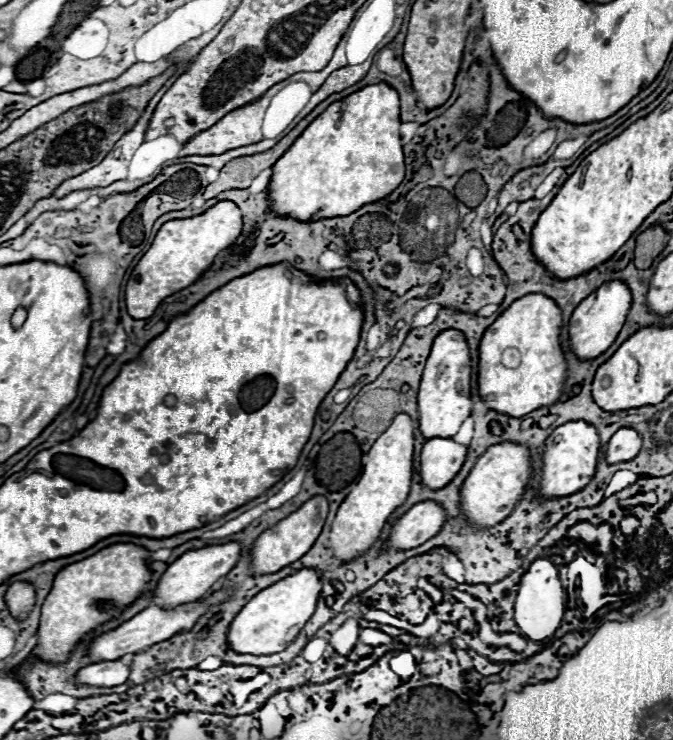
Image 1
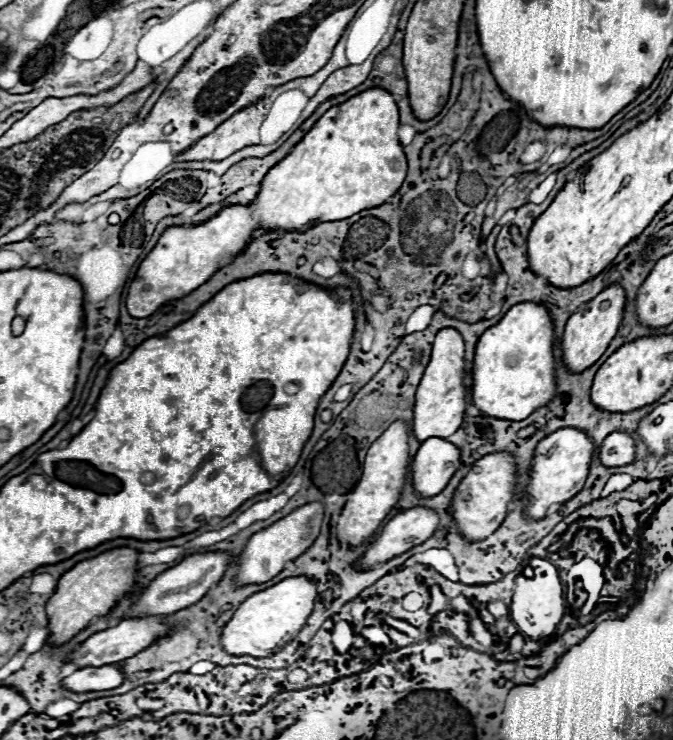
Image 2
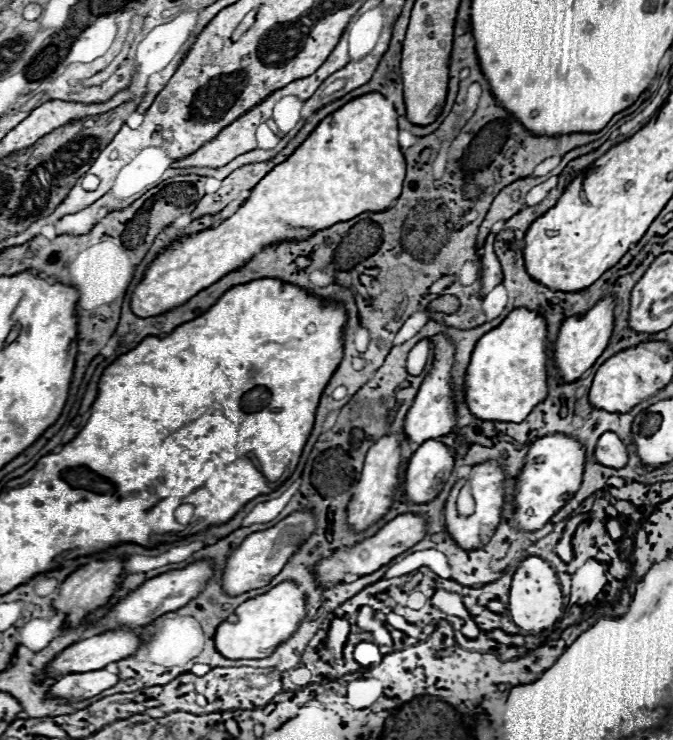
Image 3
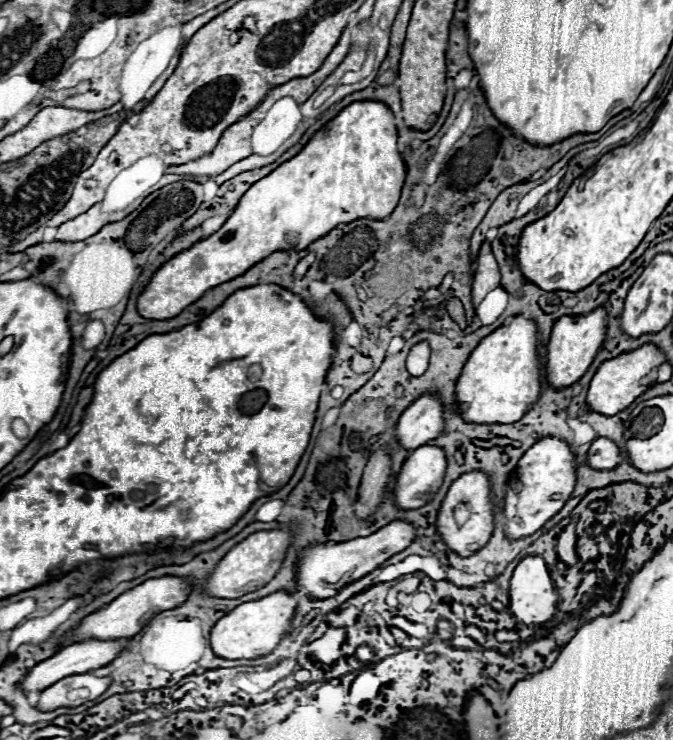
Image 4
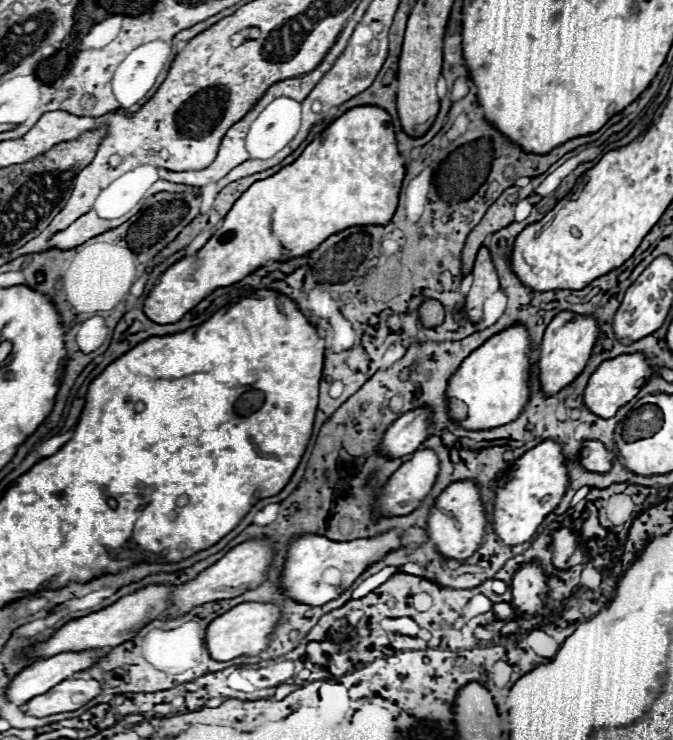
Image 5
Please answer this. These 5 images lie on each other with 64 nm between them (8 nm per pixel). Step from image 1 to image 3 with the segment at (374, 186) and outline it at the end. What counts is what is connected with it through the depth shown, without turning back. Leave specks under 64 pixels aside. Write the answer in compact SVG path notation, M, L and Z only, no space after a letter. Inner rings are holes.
M370 92L358 96L338 108L336 112L328 114L312 132L310 136L290 154L282 164L274 166L250 192L248 200L226 220L220 224L192 234L188 238L176 240L172 246L164 248L146 268L142 280L136 284L130 296L130 308L138 318L150 318L156 314L164 314L180 304L184 304L192 294L204 290L228 274L228 270L236 270L260 250L260 246L268 246L272 242L280 242L280 238L306 238L324 226L334 226L336 222L346 222L356 214L368 210L386 210L392 202L400 196L406 162L398 146L398 122L396 110L392 102L382 96L380 92Z

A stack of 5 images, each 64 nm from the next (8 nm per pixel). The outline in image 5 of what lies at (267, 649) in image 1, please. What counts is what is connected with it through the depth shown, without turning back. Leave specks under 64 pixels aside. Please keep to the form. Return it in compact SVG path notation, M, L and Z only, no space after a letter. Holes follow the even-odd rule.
M246 602L234 606L220 618L212 620L206 630L206 644L210 656L218 662L228 662L238 656L256 656L264 652L280 618L282 618L282 606L278 602Z

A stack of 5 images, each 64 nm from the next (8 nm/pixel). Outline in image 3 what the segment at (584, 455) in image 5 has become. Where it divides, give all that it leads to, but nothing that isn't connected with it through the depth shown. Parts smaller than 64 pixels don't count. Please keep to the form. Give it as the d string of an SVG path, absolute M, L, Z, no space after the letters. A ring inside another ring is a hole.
M606 432L596 444L594 460L608 468L620 468L628 462L628 446L614 432Z

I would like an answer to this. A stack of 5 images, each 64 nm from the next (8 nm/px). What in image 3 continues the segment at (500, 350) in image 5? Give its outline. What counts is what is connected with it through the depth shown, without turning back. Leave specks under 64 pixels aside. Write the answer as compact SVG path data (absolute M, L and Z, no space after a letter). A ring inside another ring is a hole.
M516 308L500 326L478 340L464 382L466 404L476 418L522 422L534 406L544 402L548 396L546 334L548 326L544 316L528 308Z

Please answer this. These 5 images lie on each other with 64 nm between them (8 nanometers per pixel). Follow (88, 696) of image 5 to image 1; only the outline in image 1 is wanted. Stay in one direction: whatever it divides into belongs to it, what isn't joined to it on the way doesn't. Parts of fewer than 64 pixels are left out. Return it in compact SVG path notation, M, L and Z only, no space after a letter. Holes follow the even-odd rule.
M130 654L116 660L102 660L96 664L88 664L76 674L76 682L86 686L118 686L128 680L130 664L132 664Z

